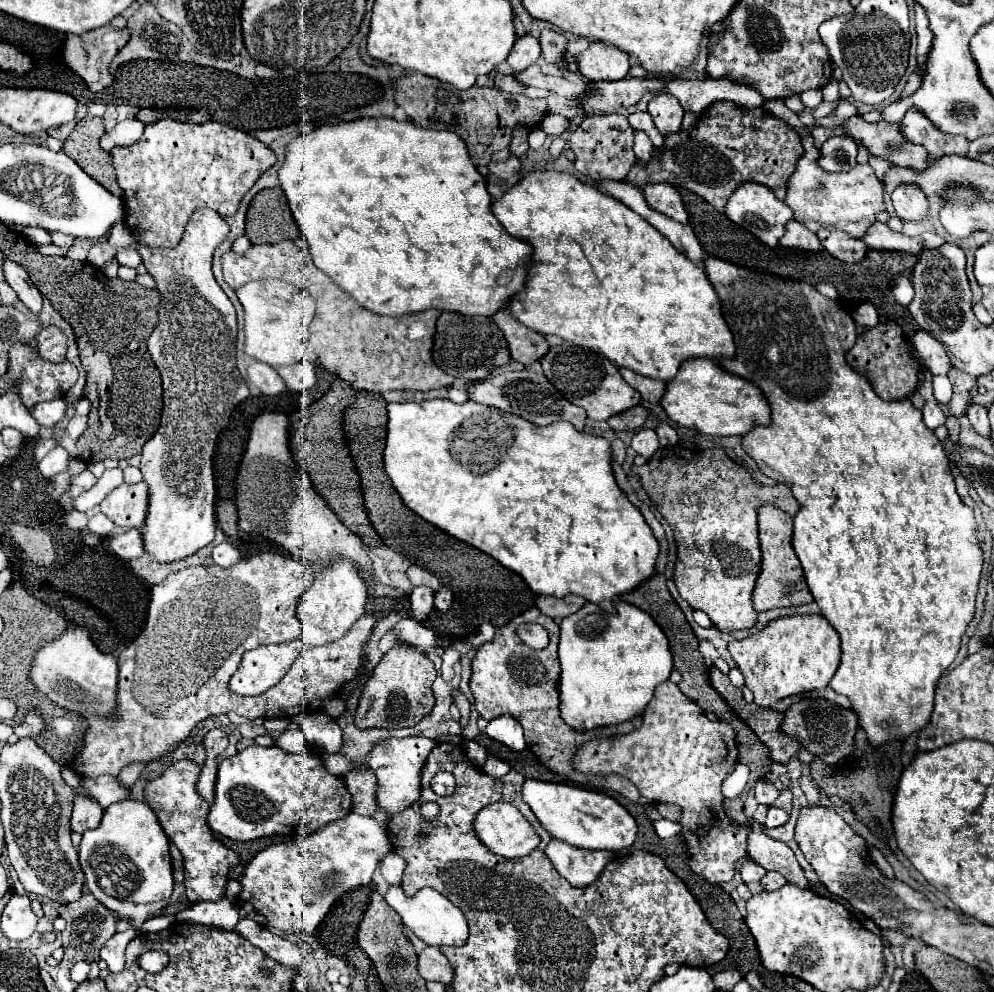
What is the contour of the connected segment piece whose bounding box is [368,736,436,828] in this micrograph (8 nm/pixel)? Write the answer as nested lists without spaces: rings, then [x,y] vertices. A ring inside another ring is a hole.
[[[420,736],[388,738],[368,754],[368,764],[378,778],[378,794],[376,794],[378,810],[372,814],[372,818],[378,820],[378,824],[382,824],[384,828],[386,828],[386,822],[390,822],[394,814],[398,814],[398,810],[406,810],[406,806],[412,806],[414,802],[420,800],[422,766],[434,746],[436,746],[436,740],[432,738],[420,738]]]

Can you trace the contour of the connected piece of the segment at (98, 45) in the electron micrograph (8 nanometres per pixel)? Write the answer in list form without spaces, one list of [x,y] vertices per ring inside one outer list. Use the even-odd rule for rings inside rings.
[[[102,26],[102,28],[96,28],[96,30],[90,30],[82,36],[74,36],[70,34],[66,38],[66,44],[64,44],[64,62],[78,74],[84,78],[84,82],[88,84],[88,88],[92,92],[104,92],[110,82],[112,82],[112,74],[108,72],[108,64],[110,60],[114,58],[114,54],[128,42],[130,38],[130,32],[126,28],[112,28],[112,26]]]

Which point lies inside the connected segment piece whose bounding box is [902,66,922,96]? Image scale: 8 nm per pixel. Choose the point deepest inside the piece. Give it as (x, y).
(914, 81)

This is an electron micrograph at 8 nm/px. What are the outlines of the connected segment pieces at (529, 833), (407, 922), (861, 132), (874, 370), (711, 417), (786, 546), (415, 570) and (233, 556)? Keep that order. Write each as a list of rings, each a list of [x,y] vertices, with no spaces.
[[[502,800],[478,812],[474,830],[494,854],[504,858],[524,858],[540,844],[540,836],[520,810]]]
[[[390,886],[384,900],[400,914],[404,926],[408,926],[428,946],[462,946],[468,940],[468,922],[460,908],[444,898],[434,888],[422,888],[414,896],[406,896],[400,886]]]
[[[852,116],[844,120],[838,128],[844,136],[850,136],[858,144],[862,144],[870,156],[886,160],[890,166],[914,166],[914,170],[922,170],[926,162],[934,162],[922,146],[910,146],[902,134],[898,134],[898,126],[902,122],[866,122],[862,116]]]
[[[884,322],[860,334],[854,348],[846,352],[846,360],[854,370],[866,374],[872,380],[874,390],[884,400],[906,398],[918,386],[918,366],[912,360],[908,350],[908,340],[904,338],[902,328],[896,322]]]
[[[690,358],[686,360],[678,374],[674,376],[674,380],[666,382],[666,394],[662,396],[662,408],[666,410],[668,418],[684,428],[692,428],[700,434],[710,434],[710,436],[744,436],[748,430],[752,430],[754,424],[768,424],[770,422],[770,406],[766,402],[766,398],[762,396],[760,388],[738,378],[732,376],[728,372],[724,372],[716,360],[708,360],[708,358]]]
[[[762,504],[758,508],[758,538],[760,538],[760,550],[762,550],[762,566],[760,566],[758,582],[752,592],[754,610],[764,612],[770,608],[800,606],[800,604],[812,602],[812,594],[806,586],[802,566],[790,542],[792,540],[792,518],[772,504]]]
[[[412,564],[406,574],[408,574],[408,578],[410,578],[410,582],[412,582],[414,586],[424,584],[424,586],[430,586],[432,590],[438,590],[438,586],[440,586],[440,582],[438,582],[436,576],[432,576],[428,570],[422,570],[422,568],[416,566],[416,564]]]
[[[222,542],[220,546],[216,546],[216,548],[212,550],[212,558],[214,558],[214,562],[216,562],[218,566],[230,568],[230,566],[234,566],[234,564],[240,560],[240,552],[238,552],[230,542]]]

